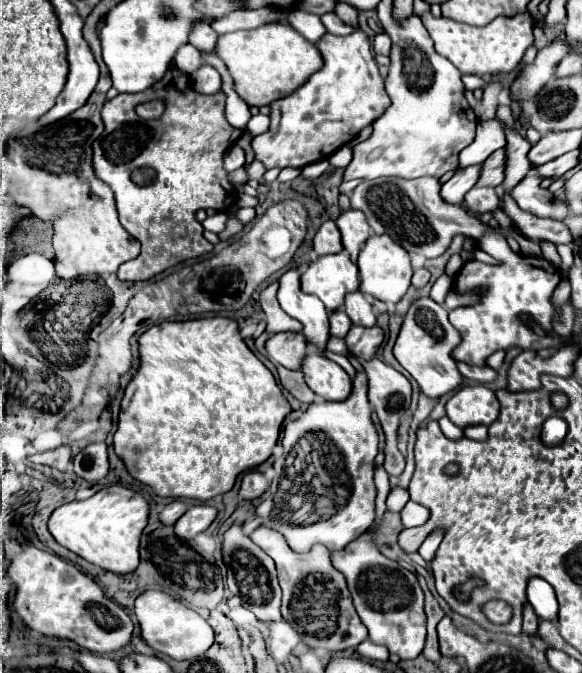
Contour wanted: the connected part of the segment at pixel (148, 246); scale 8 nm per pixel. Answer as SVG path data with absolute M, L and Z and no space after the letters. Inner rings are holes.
M172 67L170 73L162 81L158 81L158 85L154 85L154 89L146 89L136 95L120 93L118 97L106 101L102 109L102 119L106 129L102 137L94 141L94 169L96 169L96 175L114 191L120 225L142 245L142 251L134 261L126 261L118 267L120 281L152 279L154 275L182 261L198 259L214 249L212 243L208 243L202 235L204 227L198 225L196 211L210 209L210 207L228 209L236 201L236 191L228 181L228 173L222 167L222 159L226 149L238 141L242 131L238 131L226 121L224 101L226 101L226 95L222 91L214 95L202 95L190 89L188 77L180 73L176 67ZM152 99L162 99L166 103L166 111L156 121L142 121L136 115L134 107L138 103L146 103Z

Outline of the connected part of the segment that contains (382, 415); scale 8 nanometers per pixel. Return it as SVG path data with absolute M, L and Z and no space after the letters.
M372 357L370 361L362 363L366 375L368 375L368 399L380 419L380 425L386 433L386 461L384 461L384 469L388 471L388 475L400 475L404 471L404 455L398 451L396 447L396 429L398 423L402 419L402 415L406 413L406 407L410 407L410 397L412 397L412 385L410 381L398 373L394 367L386 365L384 361L380 361L378 357Z

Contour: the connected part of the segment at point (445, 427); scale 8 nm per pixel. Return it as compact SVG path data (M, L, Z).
M442 417L442 419L440 419L440 429L442 429L442 433L444 433L448 439L452 439L452 441L456 441L456 439L462 439L462 437L464 437L462 429L460 429L460 427L456 427L448 417Z

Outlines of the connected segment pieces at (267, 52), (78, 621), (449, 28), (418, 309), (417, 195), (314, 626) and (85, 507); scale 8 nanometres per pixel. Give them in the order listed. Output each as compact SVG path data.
M268 23L252 31L234 31L218 39L218 57L228 65L238 95L248 105L270 105L296 91L314 71L322 67L322 55L290 23Z
M28 547L10 561L8 577L16 585L14 609L32 631L60 641L72 641L92 653L120 651L132 643L134 621L128 611L108 599L98 583L80 573L74 563L54 553Z
M430 11L420 15L424 27L428 29L434 47L440 55L448 57L450 63L462 73L462 75L492 75L492 73L510 73L522 59L524 51L534 43L532 27L534 21L530 13L520 13L514 17L498 17L494 23L488 23L484 27L474 27L468 23L458 23L448 17L434 17Z
M420 297L410 305L404 317L400 335L394 345L394 357L418 381L422 393L434 399L446 395L464 381L452 357L452 351L460 345L460 341L460 333L448 321L448 311L434 303L430 297Z
M380 177L374 181L362 181L350 195L350 209L358 209L366 215L374 235L394 235L392 239L396 239L408 253L418 253L428 259L440 257L454 235L478 239L486 229L490 229L458 205L446 203L440 197L440 183L434 177L420 177L412 181Z
M258 527L250 535L250 539L276 561L278 581L284 593L282 615L306 645L336 653L360 645L364 639L368 639L368 629L364 627L352 605L346 579L330 565L330 551L326 547L316 545L308 553L294 553L286 545L286 541L282 541L280 533L274 533L266 527Z
M110 485L94 493L84 501L70 501L56 507L48 519L48 531L52 537L80 555L88 563L94 563L112 573L132 573L140 563L140 535L148 523L148 501L122 485Z

